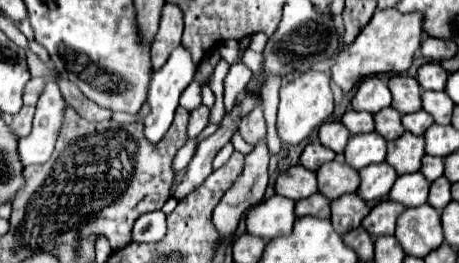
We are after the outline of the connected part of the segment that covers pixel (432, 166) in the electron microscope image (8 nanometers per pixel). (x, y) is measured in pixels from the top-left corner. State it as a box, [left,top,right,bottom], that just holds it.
[421,155,443,181]

